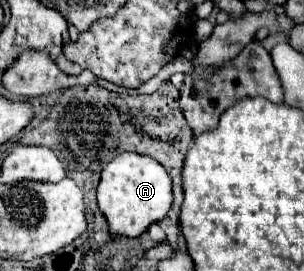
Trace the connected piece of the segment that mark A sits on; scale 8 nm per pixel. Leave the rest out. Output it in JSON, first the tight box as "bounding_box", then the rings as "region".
{"bounding_box":[97,152,173,238],"region":[[[125,152],[113,158],[101,172],[101,182],[97,186],[97,202],[103,212],[109,230],[119,236],[137,238],[151,224],[163,220],[171,208],[173,192],[171,178],[167,170],[153,158],[135,152]]]}

